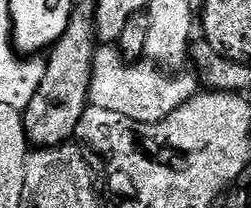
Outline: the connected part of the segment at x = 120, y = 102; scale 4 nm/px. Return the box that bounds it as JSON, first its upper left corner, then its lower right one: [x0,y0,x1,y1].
[89,45,200,123]

